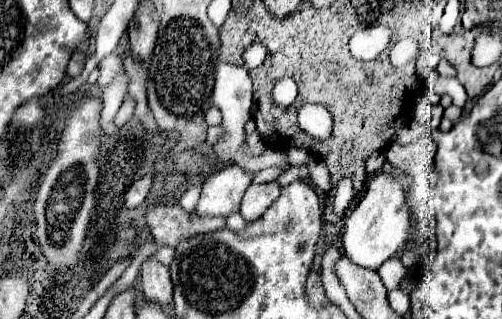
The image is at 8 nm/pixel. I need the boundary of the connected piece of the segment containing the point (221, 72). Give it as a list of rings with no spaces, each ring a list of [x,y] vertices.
[[[218,64],[216,74],[214,74],[214,90],[212,90],[212,102],[220,108],[222,112],[222,128],[224,136],[218,144],[214,144],[214,154],[224,160],[238,164],[244,170],[264,170],[264,168],[288,168],[288,154],[284,150],[264,150],[262,154],[254,156],[246,150],[246,140],[244,140],[245,123],[252,118],[250,106],[252,106],[252,78],[248,76],[248,66],[234,66],[234,64]]]

